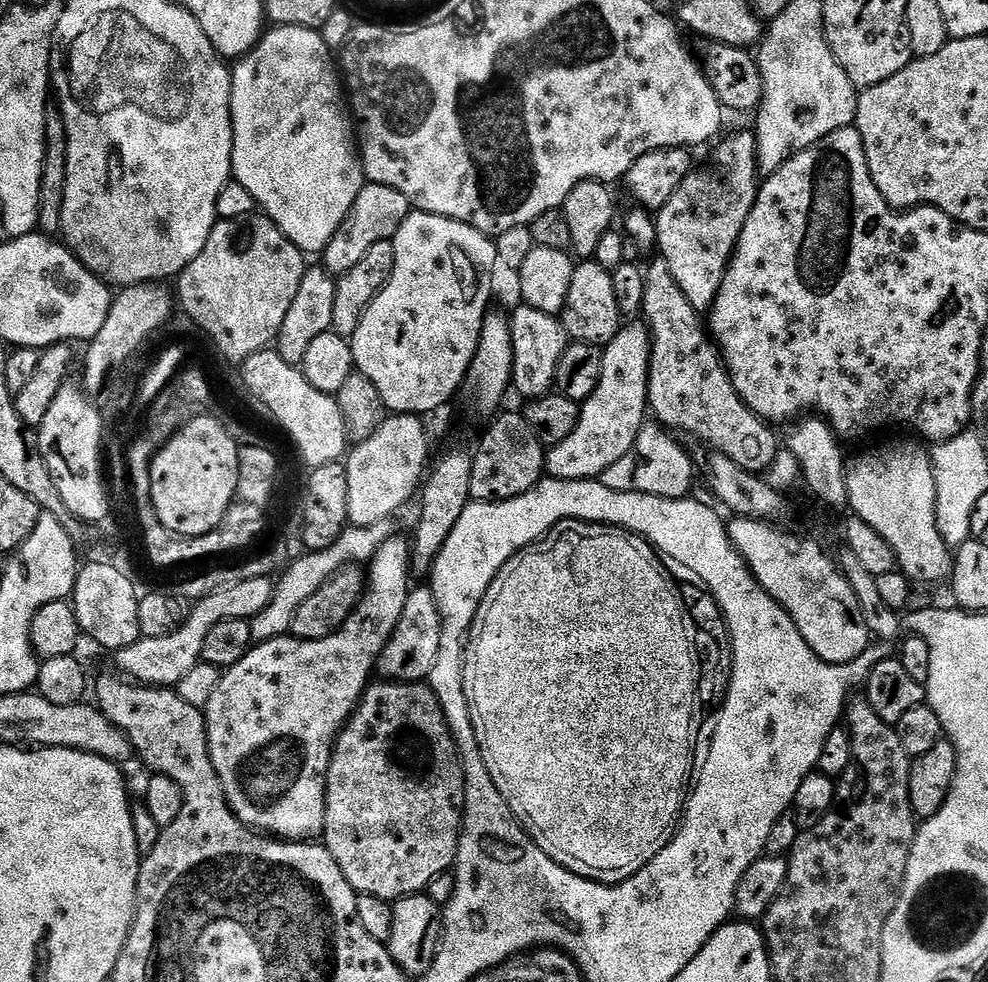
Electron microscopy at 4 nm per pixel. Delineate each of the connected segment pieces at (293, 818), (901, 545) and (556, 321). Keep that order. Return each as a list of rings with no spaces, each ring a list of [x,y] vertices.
[[[393,534],[373,554],[366,568],[364,596],[341,628],[317,640],[297,640],[285,634],[257,643],[214,686],[214,694],[210,694],[210,702],[203,709],[210,758],[229,810],[248,828],[289,842],[308,842],[323,833],[324,786],[328,782],[332,745],[356,711],[364,689],[373,679],[376,660],[386,642],[390,642],[398,618],[402,618],[410,591],[411,563],[409,541]]]
[[[919,439],[892,440],[889,444],[880,444],[869,452],[864,452],[856,461],[847,465],[848,503],[851,511],[859,519],[865,520],[872,529],[890,546],[896,556],[899,571],[909,580],[920,586],[947,581],[953,569],[953,549],[948,547],[942,534],[938,532],[936,517],[936,483],[929,449]]]
[[[522,303],[511,313],[510,323],[514,342],[512,388],[520,391],[524,398],[551,393],[556,383],[558,362],[570,343],[563,319],[559,315],[543,312],[530,304]]]

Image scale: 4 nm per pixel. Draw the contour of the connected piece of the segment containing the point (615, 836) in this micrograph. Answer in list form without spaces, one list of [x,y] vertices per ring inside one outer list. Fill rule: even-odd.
[[[561,520],[547,536],[541,536],[536,543],[508,559],[486,590],[482,606],[478,606],[464,649],[466,702],[470,706],[482,762],[486,762],[494,786],[498,786],[502,798],[512,807],[524,831],[548,856],[573,865],[581,864],[576,866],[589,868],[584,870],[592,874],[612,872],[611,879],[616,882],[642,870],[662,851],[665,837],[677,827],[686,807],[697,763],[696,739],[700,736],[700,676],[702,669],[692,664],[692,620],[684,616],[684,608],[680,608],[680,600],[676,600],[668,576],[664,576],[660,564],[652,560],[652,552],[648,552],[640,540],[624,536],[624,532],[588,528],[588,524],[580,520]]]

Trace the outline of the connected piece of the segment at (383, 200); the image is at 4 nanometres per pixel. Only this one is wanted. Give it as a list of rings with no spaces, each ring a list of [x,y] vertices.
[[[365,183],[350,214],[344,219],[342,226],[338,226],[334,238],[330,238],[330,242],[322,250],[323,267],[327,268],[333,277],[344,276],[346,270],[350,270],[355,263],[362,260],[370,246],[383,240],[391,240],[396,235],[398,226],[402,226],[402,222],[408,217],[409,211],[408,199],[398,194],[398,190],[381,184]]]

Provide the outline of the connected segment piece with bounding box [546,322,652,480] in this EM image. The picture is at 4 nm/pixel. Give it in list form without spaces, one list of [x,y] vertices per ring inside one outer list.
[[[625,323],[620,333],[602,348],[602,370],[598,378],[598,386],[594,386],[594,394],[580,404],[580,420],[574,430],[562,442],[551,445],[546,452],[546,472],[554,480],[591,480],[598,478],[618,458],[626,458],[626,454],[634,446],[641,428],[646,423],[648,407],[648,363],[652,353],[652,337],[648,335],[648,325]]]

